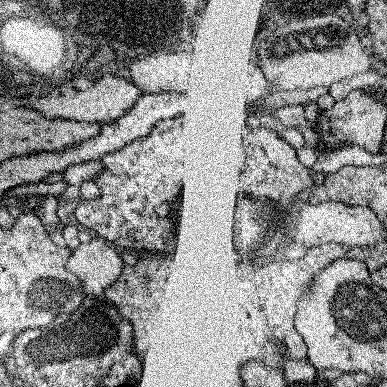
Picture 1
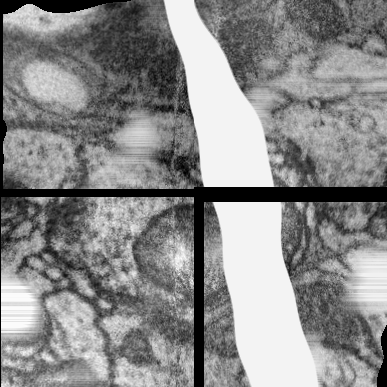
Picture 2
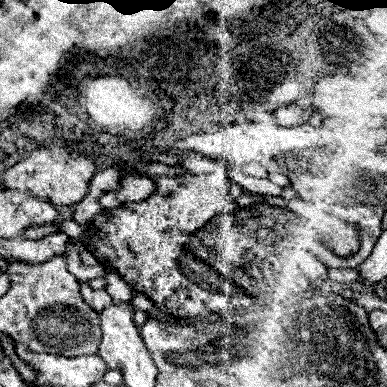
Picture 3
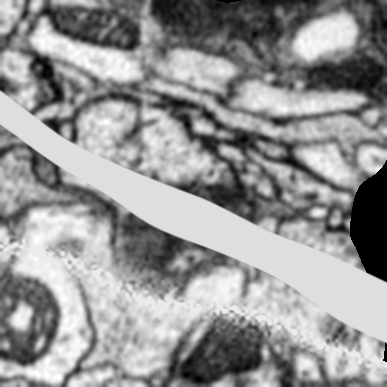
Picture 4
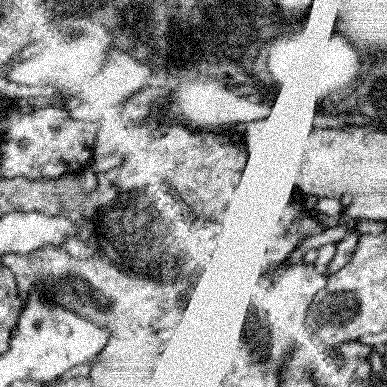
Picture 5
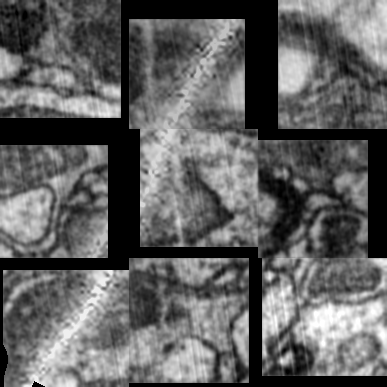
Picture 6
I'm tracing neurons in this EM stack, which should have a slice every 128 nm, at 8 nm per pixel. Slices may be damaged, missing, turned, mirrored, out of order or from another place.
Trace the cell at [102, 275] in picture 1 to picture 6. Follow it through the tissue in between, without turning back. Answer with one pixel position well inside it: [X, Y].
[268, 319]

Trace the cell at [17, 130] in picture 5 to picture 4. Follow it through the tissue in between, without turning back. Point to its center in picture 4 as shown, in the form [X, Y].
[28, 83]

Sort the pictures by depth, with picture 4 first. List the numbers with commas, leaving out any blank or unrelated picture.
4, 1, 5, 2, 3, 6

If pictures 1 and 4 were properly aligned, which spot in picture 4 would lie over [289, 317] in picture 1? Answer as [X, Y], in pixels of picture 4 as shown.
[93, 338]

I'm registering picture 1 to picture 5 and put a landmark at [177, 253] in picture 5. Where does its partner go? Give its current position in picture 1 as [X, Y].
[238, 250]

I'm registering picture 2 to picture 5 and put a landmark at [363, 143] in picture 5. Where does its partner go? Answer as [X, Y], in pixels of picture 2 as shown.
[19, 144]

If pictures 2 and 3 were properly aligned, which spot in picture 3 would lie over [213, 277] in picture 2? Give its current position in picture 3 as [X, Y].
[271, 270]

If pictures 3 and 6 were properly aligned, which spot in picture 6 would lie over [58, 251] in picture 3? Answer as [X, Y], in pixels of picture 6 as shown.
[318, 222]

